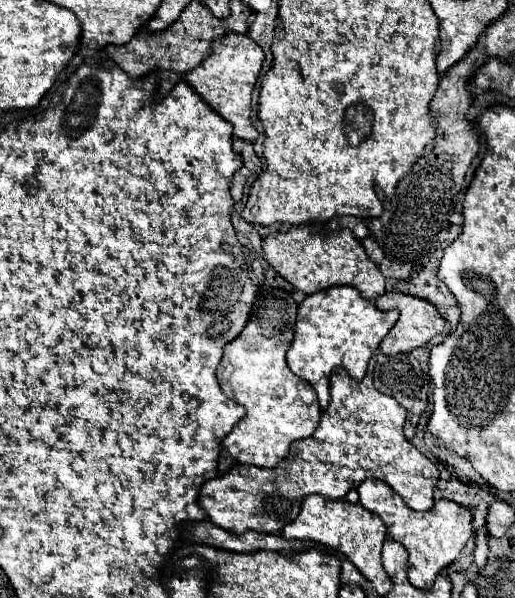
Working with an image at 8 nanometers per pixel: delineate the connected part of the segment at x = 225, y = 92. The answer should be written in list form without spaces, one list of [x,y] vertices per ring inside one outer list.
[[[226,34],[212,44],[212,54],[194,70],[190,70],[184,80],[228,122],[234,126],[234,136],[254,142],[258,130],[252,122],[252,90],[260,76],[264,64],[264,50],[248,34]]]

